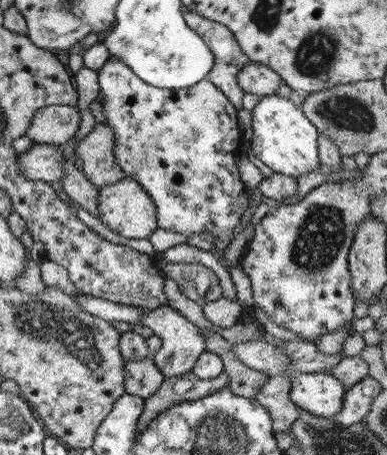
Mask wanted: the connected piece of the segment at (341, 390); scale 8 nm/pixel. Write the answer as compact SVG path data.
M297 373L289 397L295 405L317 417L331 418L341 411L346 389L330 373Z

